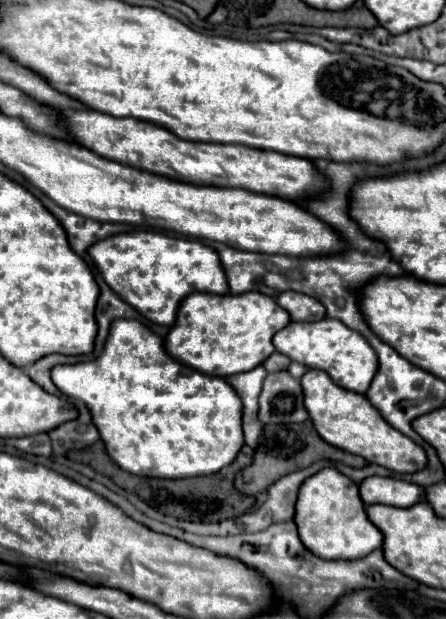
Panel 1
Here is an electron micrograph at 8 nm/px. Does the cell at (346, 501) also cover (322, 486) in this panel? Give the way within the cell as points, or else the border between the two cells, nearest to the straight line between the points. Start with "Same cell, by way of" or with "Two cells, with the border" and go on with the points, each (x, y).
Same cell, by way of (332, 497)

